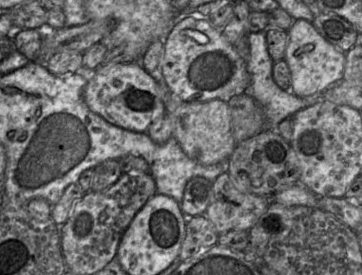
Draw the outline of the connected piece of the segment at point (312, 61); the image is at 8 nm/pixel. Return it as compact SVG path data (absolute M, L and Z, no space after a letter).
M297 19L287 30L288 38L285 50L285 61L291 73L291 92L298 97L311 97L324 92L344 75L346 52L339 50L327 41L314 27L312 22Z

